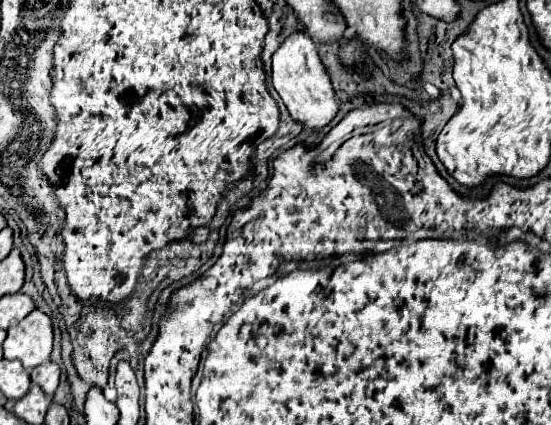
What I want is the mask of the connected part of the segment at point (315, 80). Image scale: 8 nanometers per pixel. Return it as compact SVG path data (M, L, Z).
M304 30L292 32L292 36L288 36L280 44L280 48L274 52L274 56L272 56L272 82L274 82L276 92L284 100L288 112L292 114L292 118L302 122L306 128L322 128L338 112L330 74L318 56L316 42Z

